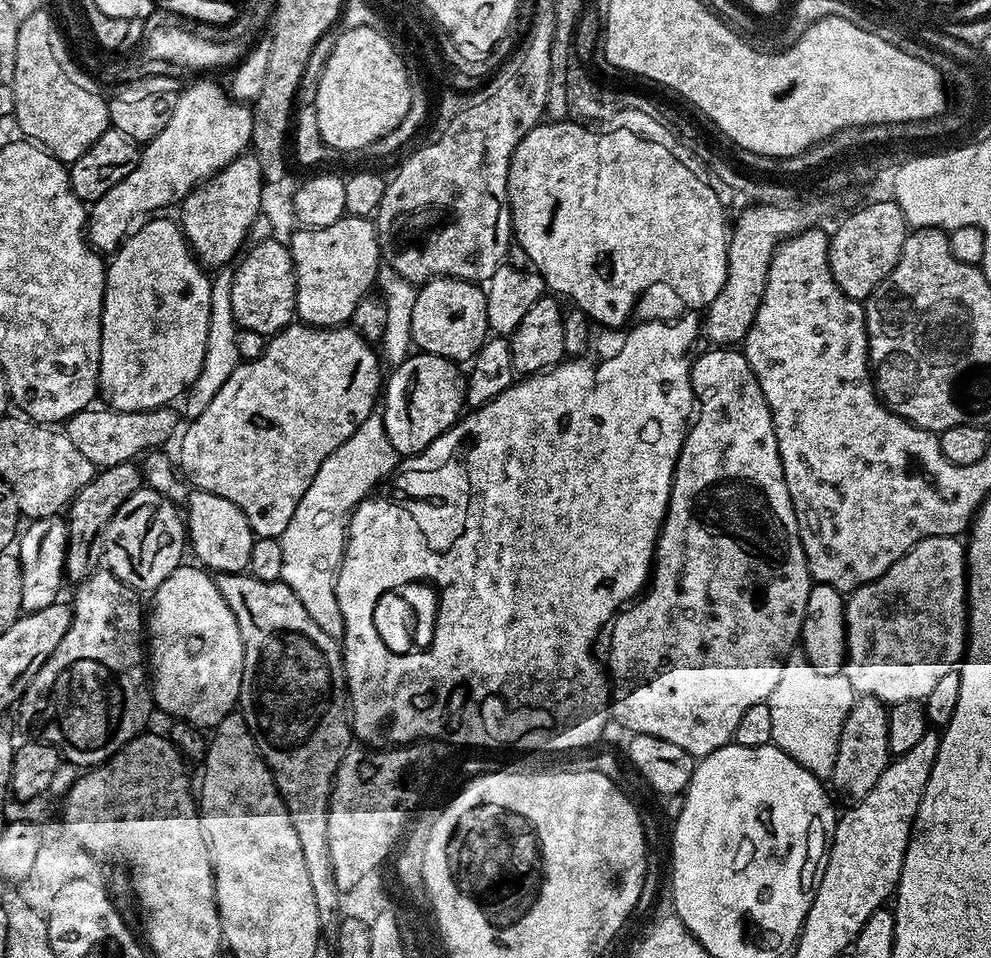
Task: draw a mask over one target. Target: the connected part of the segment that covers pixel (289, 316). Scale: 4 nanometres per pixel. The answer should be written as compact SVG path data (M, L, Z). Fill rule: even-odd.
M276 239L255 241L251 245L253 248L249 247L239 257L232 272L230 303L234 305L237 325L246 330L254 330L265 338L275 336L293 323L296 310L296 271L292 250L285 241L283 244Z

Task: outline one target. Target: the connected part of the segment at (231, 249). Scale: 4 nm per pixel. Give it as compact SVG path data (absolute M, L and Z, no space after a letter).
M245 154L230 161L215 176L208 177L189 196L184 197L178 208L180 211L178 223L184 230L188 245L191 246L196 259L201 264L212 270L220 270L228 266L228 263L231 265L241 255L245 247L244 239L247 241L252 231L252 223L262 215L260 203L264 200L264 188L266 189L266 181L259 158L255 154Z

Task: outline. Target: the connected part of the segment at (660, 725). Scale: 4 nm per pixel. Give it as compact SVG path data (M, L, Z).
M712 346L709 349L709 352L701 351L692 362L692 394L698 407L688 435L684 437L676 468L672 471L670 502L664 515L664 524L660 528L660 536L656 539L650 583L635 600L616 613L610 625L612 637L608 640L606 659L606 672L610 677L610 712L615 723L617 720L622 727L629 728L629 733L638 736L653 736L674 742L674 746L682 746L682 750L697 758L714 754L714 750L733 743L732 735L734 730L738 730L738 722L742 722L742 714L746 714L750 706L765 703L774 686L778 686L778 678L782 678L782 666L800 639L806 614L806 598L810 598L814 583L812 575L808 573L790 490L786 490L774 422L766 398L758 386L758 378L754 378L754 370L750 370L743 351L732 346Z

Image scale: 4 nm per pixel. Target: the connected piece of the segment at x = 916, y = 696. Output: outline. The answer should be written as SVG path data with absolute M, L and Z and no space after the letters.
M931 536L918 542L882 578L855 588L844 606L848 654L842 669L860 696L878 698L885 706L922 700L945 674L964 659L968 638L968 562L966 548L957 537Z

